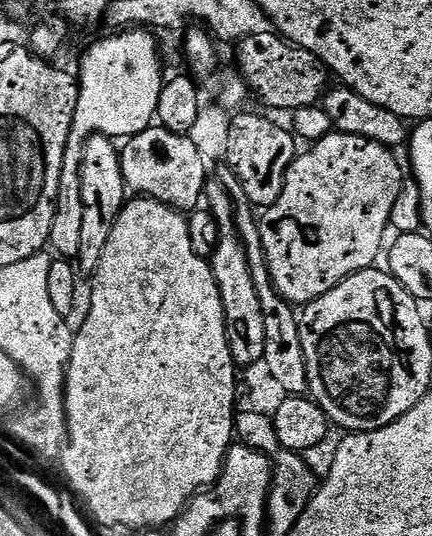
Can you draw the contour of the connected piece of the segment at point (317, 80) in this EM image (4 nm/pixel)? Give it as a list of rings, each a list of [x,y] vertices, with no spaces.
[[[274,31],[254,33],[237,42],[238,69],[246,88],[254,93],[270,109],[287,109],[293,111],[300,107],[317,105],[321,102],[332,74],[323,65],[322,60],[312,51],[292,45],[285,37]]]

